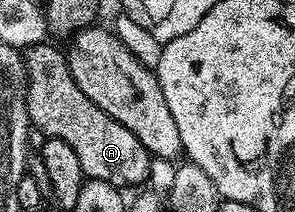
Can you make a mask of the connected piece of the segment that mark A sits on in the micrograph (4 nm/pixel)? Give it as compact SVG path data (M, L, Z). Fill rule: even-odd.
M45 40L33 46L23 47L22 61L28 74L28 89L25 92L28 121L41 130L44 138L66 140L82 164L85 179L106 180L111 186L127 188L136 186L148 178L148 149L139 142L118 120L114 120L74 80L63 49Z

